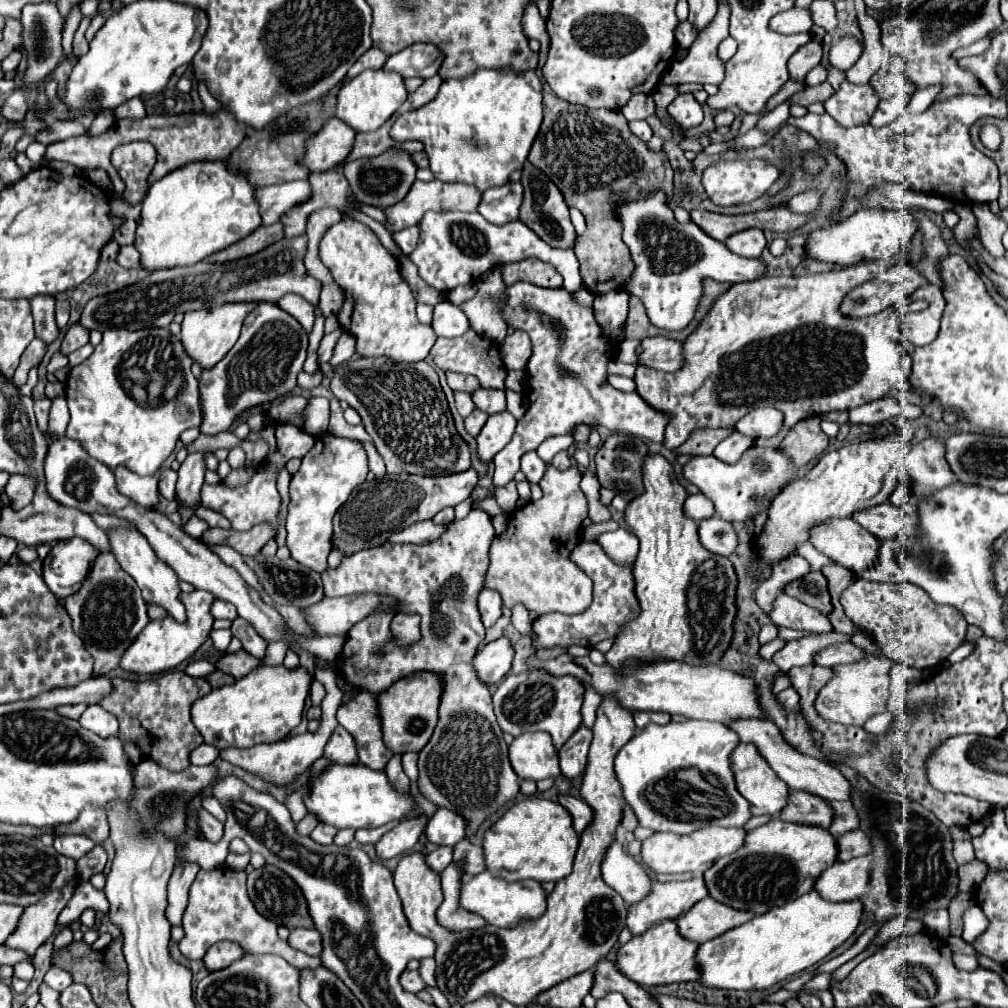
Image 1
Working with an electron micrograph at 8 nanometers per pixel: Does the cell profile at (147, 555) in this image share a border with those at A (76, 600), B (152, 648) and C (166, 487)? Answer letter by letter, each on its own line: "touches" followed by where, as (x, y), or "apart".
A: touches (130, 576)
B: touches (186, 611)
C: apart

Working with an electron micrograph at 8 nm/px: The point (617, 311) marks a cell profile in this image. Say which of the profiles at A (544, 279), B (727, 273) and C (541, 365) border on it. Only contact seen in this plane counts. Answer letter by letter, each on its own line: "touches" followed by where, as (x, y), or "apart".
A: apart
B: touches (627, 293)
C: touches (602, 329)

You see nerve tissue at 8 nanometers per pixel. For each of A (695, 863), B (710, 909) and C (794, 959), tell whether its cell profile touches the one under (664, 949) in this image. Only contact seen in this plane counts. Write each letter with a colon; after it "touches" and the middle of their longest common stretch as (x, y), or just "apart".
A: apart
B: touches (683, 936)
C: touches (696, 964)

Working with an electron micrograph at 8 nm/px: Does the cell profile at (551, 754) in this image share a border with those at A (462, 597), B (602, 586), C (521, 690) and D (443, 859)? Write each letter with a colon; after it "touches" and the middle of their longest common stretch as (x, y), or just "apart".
A: touches (511, 764)
B: apart
C: touches (543, 731)
D: apart

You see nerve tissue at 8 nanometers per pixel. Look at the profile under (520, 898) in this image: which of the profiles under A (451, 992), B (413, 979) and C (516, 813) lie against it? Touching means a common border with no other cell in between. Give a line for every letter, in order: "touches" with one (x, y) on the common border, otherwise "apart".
A: touches (522, 921)
B: apart
C: touches (512, 881)

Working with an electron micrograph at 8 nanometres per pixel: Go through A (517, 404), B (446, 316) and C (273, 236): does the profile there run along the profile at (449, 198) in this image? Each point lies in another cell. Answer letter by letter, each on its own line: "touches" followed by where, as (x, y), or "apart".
A: apart
B: apart
C: apart

